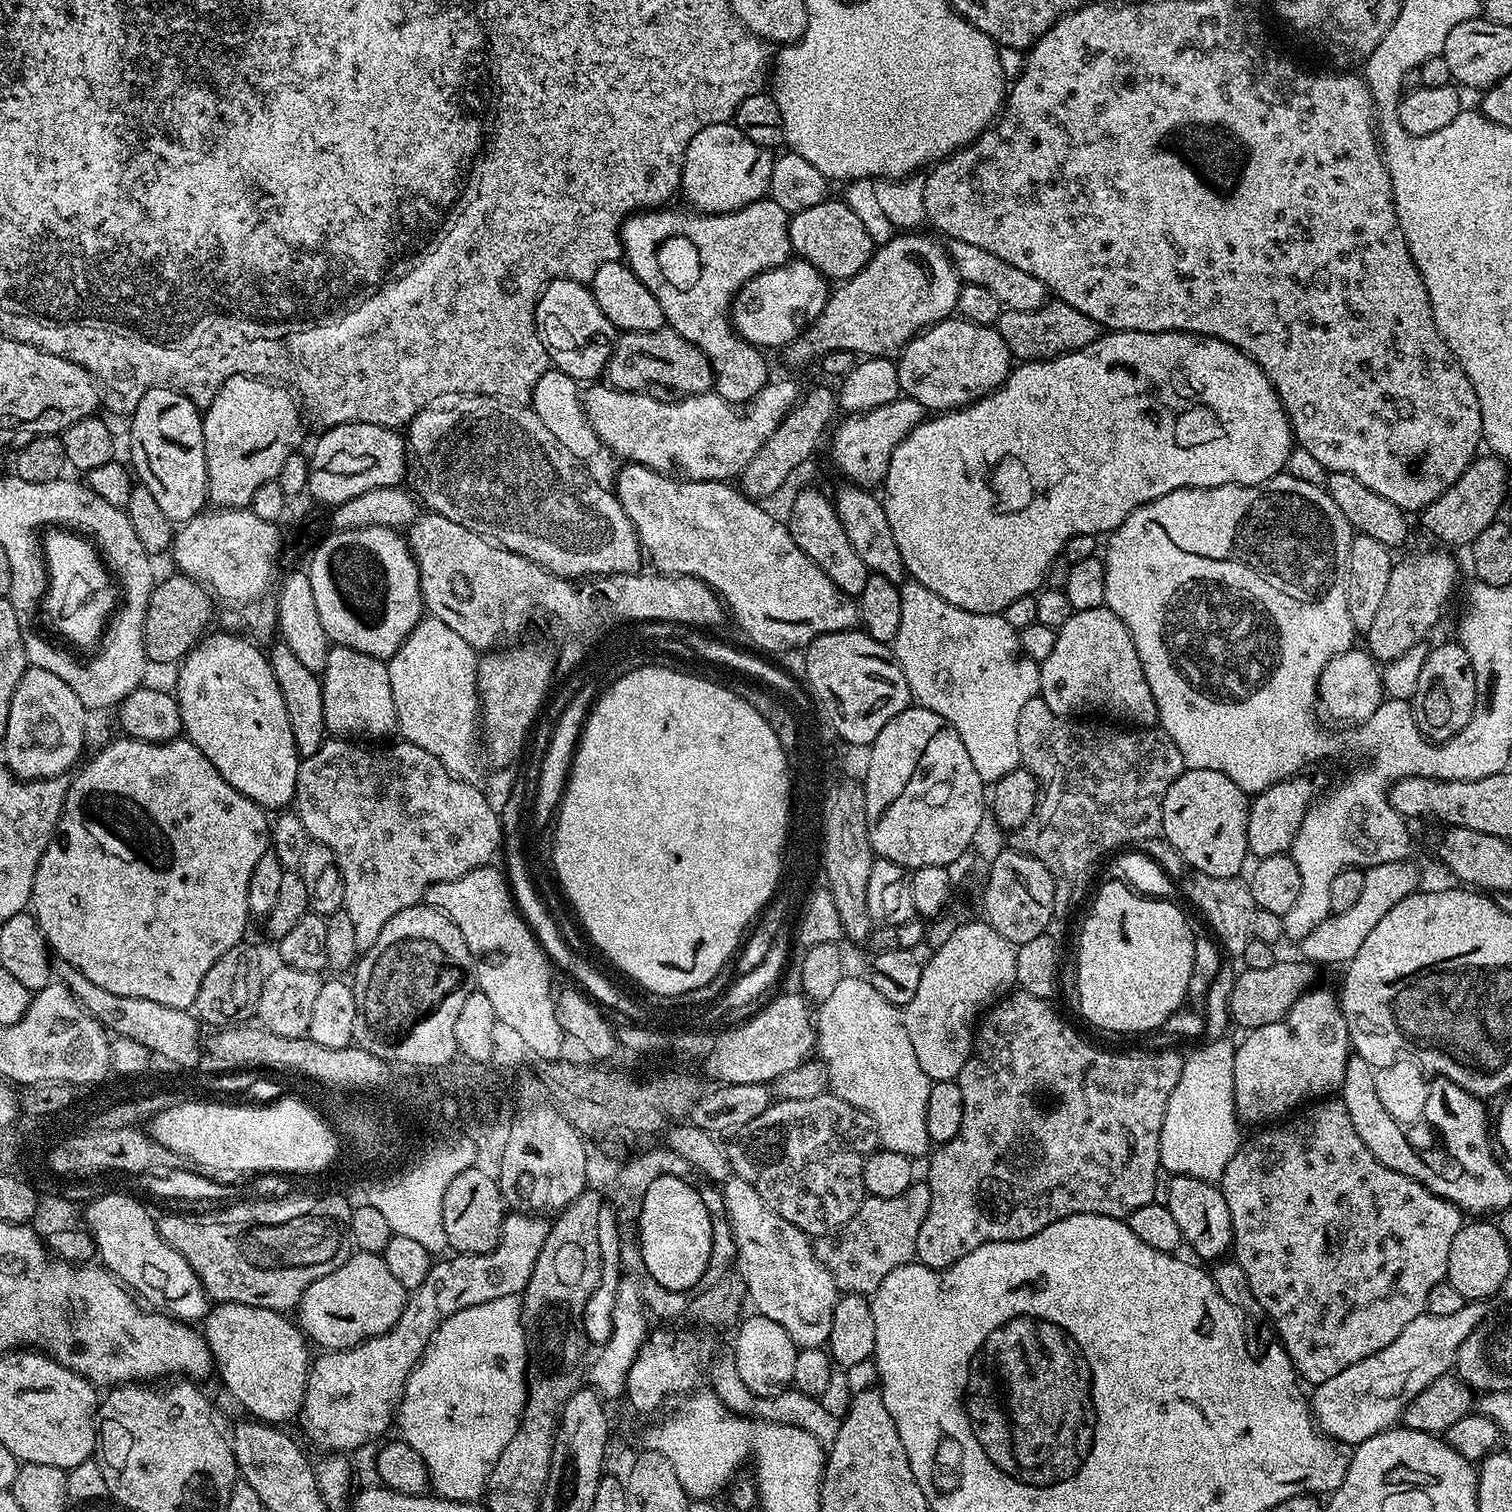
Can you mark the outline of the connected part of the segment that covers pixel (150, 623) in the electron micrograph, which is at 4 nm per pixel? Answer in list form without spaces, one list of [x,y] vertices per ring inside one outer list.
[[[175,574],[168,576],[157,583],[156,589],[150,594],[150,606],[146,612],[146,626],[144,627],[144,641],[146,642],[146,654],[153,665],[172,664],[183,661],[188,651],[200,643],[205,635],[208,623],[212,620],[213,597],[207,588],[197,580],[191,580],[186,575]]]

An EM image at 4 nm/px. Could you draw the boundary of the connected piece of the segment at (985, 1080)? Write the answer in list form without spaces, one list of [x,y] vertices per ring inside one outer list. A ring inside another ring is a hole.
[[[1016,990],[1004,996],[1004,998],[979,1021],[984,1026],[984,1030],[980,1034],[979,1048],[976,1048],[976,1055],[972,1057],[971,1064],[968,1064],[966,1068],[962,1068],[958,1077],[958,1083],[962,1090],[962,1130],[958,1130],[958,1134],[954,1139],[939,1145],[939,1147],[935,1149],[936,1153],[933,1151],[931,1155],[927,1157],[927,1160],[929,1160],[926,1183],[930,1190],[930,1210],[926,1210],[926,1218],[922,1218],[922,1230],[918,1230],[918,1238],[916,1239],[915,1259],[919,1261],[919,1263],[937,1270],[949,1268],[954,1262],[958,1262],[958,1258],[970,1254],[970,1250],[978,1250],[978,1246],[989,1244],[990,1242],[1002,1242],[1003,1240],[1025,1240],[1034,1234],[1038,1234],[1046,1226],[1050,1226],[1054,1222],[1058,1222],[1067,1216],[1073,1216],[1074,1214],[1098,1214],[1099,1216],[1127,1218],[1134,1210],[1138,1210],[1138,1206],[1146,1206],[1157,1199],[1156,1191],[1158,1191],[1158,1184],[1152,1181],[1152,1164],[1144,1164],[1144,1148],[1140,1148],[1140,1064],[1136,1064],[1136,1060],[1130,1060],[1127,1057],[1127,1051],[1103,1052],[1102,1049],[1095,1048],[1092,1044],[1087,1044],[1087,1042],[1084,1041],[1082,1037],[1077,1036],[1071,1026],[1051,1008],[1052,1006],[1053,1005],[1047,1000],[1034,998],[1030,994]]]

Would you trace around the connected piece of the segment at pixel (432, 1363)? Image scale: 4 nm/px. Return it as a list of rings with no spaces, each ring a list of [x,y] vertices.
[[[515,1296],[494,1298],[494,1302],[458,1310],[458,1314],[438,1326],[406,1382],[395,1418],[402,1439],[422,1454],[435,1495],[469,1502],[479,1501],[485,1495],[498,1454],[506,1450],[506,1442],[520,1429],[520,1418],[528,1401],[527,1370],[528,1341],[520,1323],[520,1300]]]

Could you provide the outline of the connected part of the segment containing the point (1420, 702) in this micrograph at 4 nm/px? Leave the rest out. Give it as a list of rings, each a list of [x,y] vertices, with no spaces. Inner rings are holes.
[[[1440,644],[1429,647],[1428,656],[1422,663],[1422,672],[1419,675],[1417,692],[1414,697],[1414,711],[1416,725],[1420,732],[1429,741],[1443,742],[1449,740],[1454,734],[1458,734],[1470,722],[1470,714],[1474,714],[1476,705],[1476,666],[1474,657],[1466,654],[1463,644]]]

